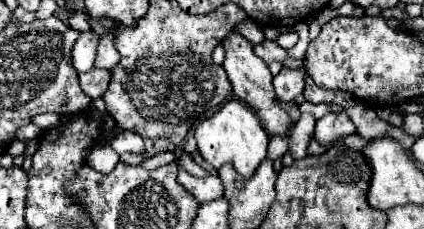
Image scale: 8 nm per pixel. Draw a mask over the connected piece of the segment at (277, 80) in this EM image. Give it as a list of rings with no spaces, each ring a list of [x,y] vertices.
[[[282,69],[276,77],[274,77],[274,91],[278,101],[284,103],[292,103],[302,91],[304,91],[304,69]]]

